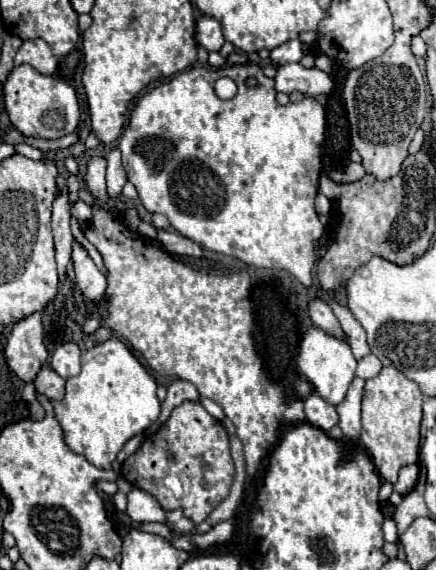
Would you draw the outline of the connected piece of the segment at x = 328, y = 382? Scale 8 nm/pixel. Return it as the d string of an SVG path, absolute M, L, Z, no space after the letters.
M310 327L304 333L304 339L300 343L300 353L298 353L298 369L300 373L314 385L314 391L328 401L330 405L340 405L346 397L346 391L350 387L350 381L354 379L354 369L356 369L356 359L350 351L350 345L342 339L334 339L326 335L322 329Z

